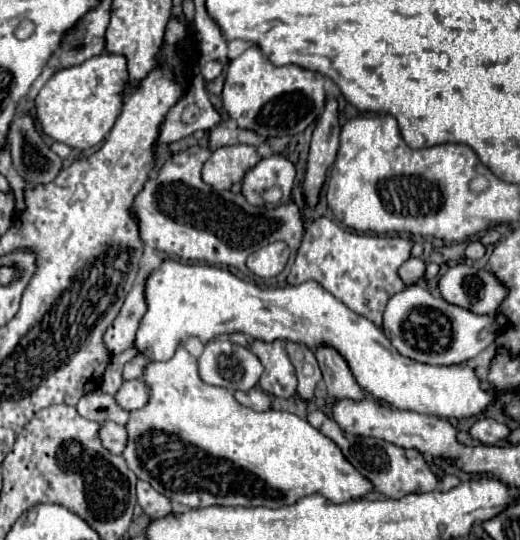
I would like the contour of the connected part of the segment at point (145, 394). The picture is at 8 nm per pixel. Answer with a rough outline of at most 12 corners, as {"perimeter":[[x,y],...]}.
{"perimeter":[[125,381],[115,393],[117,403],[135,411],[149,403],[149,385]]}

